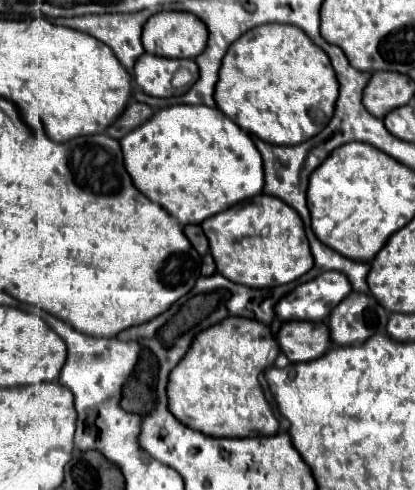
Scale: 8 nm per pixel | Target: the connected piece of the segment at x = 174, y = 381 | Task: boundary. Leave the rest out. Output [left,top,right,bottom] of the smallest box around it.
[166,317,280,437]

